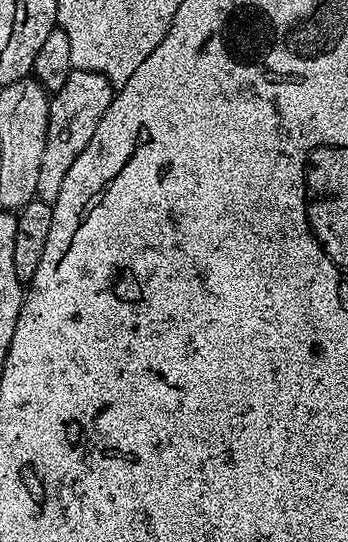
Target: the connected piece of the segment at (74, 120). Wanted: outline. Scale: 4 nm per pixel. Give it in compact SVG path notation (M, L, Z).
M77 68L72 69L62 90L51 93L48 102L50 114L46 126L46 150L42 150L42 170L38 170L37 200L45 200L50 205L56 203L58 190L62 190L62 178L66 178L66 170L74 166L78 154L82 154L90 138L94 138L94 130L98 130L98 122L102 122L102 114L106 114L113 95L114 85L102 74Z

